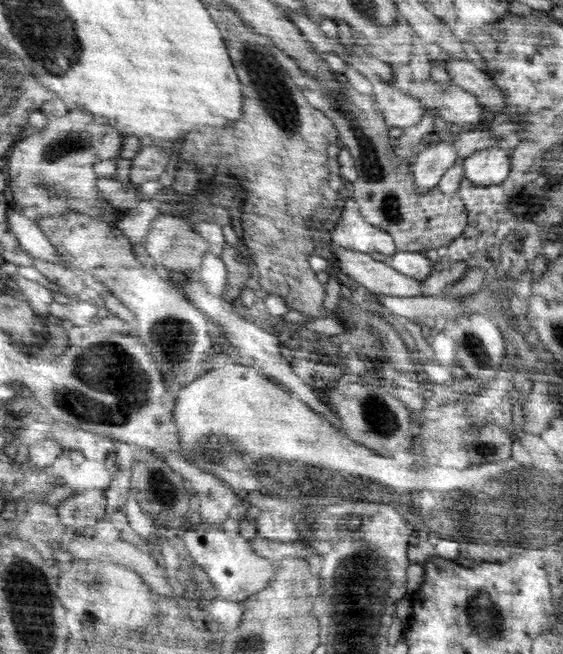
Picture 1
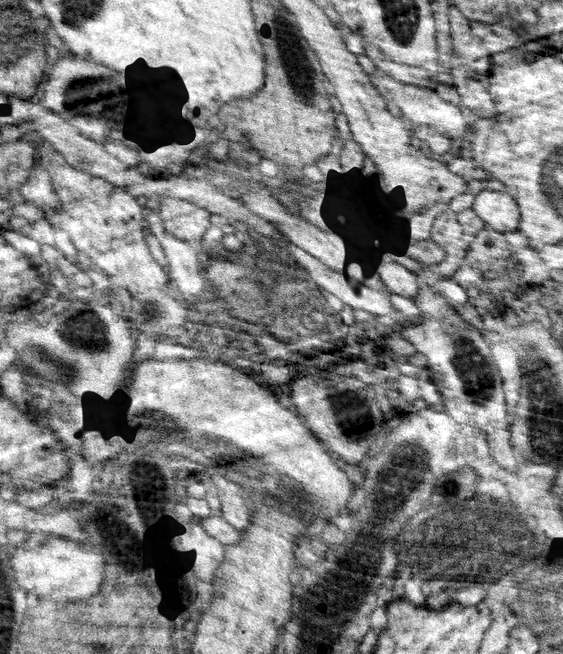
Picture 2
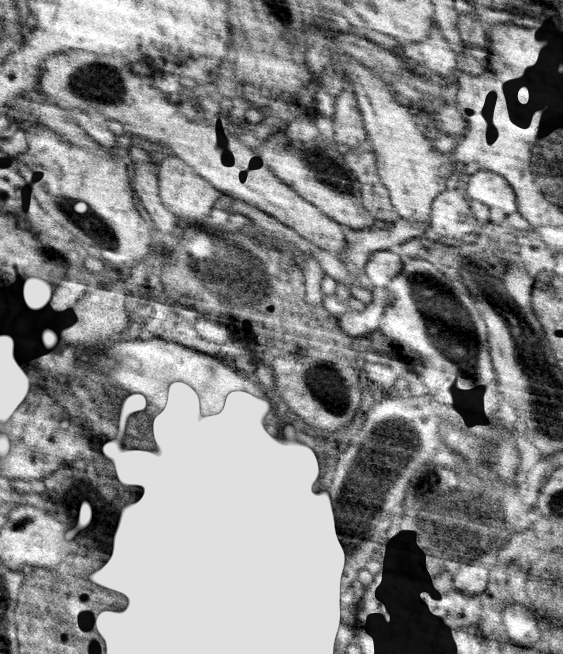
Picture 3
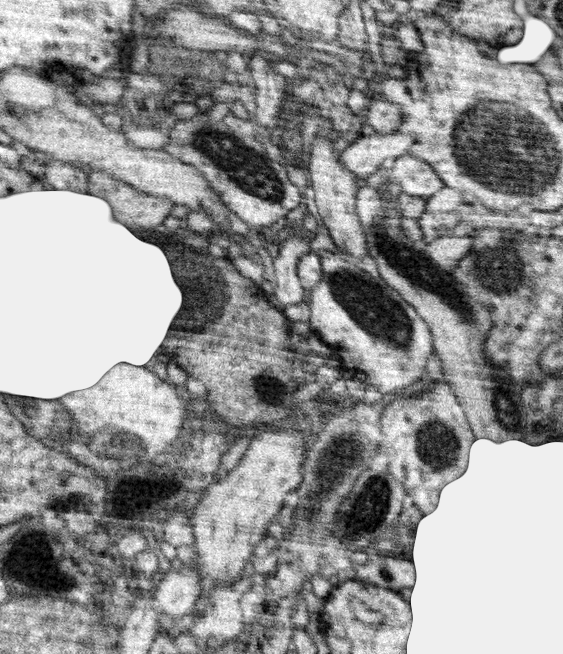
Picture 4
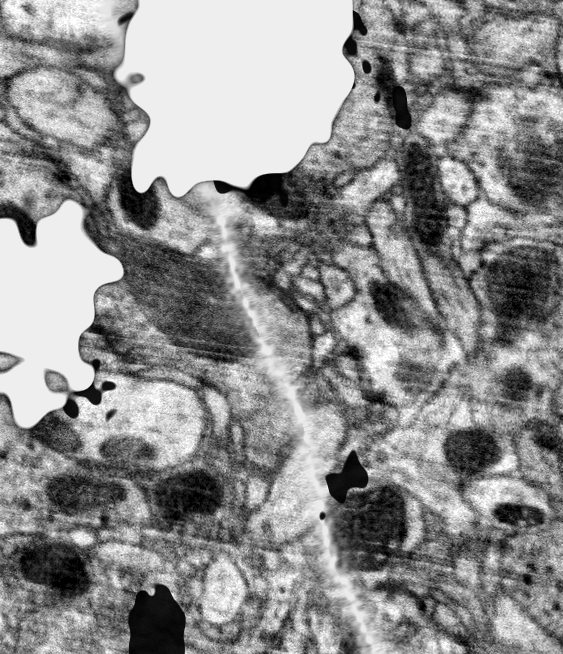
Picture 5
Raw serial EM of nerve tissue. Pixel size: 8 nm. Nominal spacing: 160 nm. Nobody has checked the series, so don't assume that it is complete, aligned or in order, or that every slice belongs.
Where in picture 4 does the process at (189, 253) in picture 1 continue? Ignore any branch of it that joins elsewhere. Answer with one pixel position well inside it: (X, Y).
(118, 205)

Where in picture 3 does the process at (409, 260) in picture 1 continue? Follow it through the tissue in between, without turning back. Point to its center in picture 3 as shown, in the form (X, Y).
(383, 266)

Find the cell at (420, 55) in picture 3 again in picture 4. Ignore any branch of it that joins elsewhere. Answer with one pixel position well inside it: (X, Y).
(354, 36)

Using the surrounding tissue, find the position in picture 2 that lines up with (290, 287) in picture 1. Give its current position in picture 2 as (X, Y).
(276, 276)

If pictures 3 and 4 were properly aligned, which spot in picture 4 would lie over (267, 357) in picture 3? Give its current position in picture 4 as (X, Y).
(212, 363)

